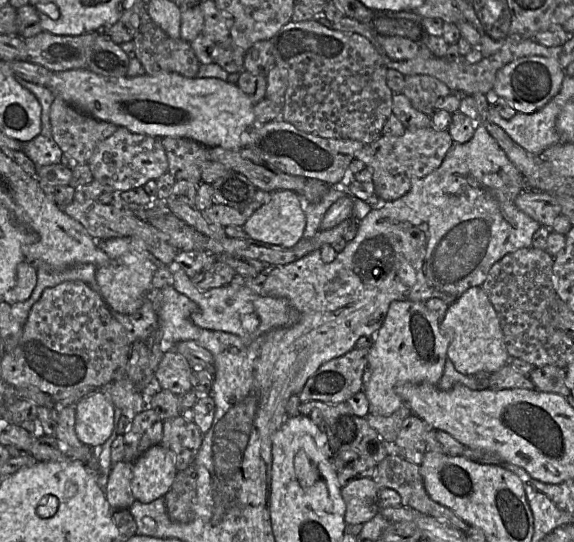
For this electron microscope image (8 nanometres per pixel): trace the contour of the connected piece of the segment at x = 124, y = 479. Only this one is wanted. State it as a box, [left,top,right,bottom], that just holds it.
[106,460,135,509]

